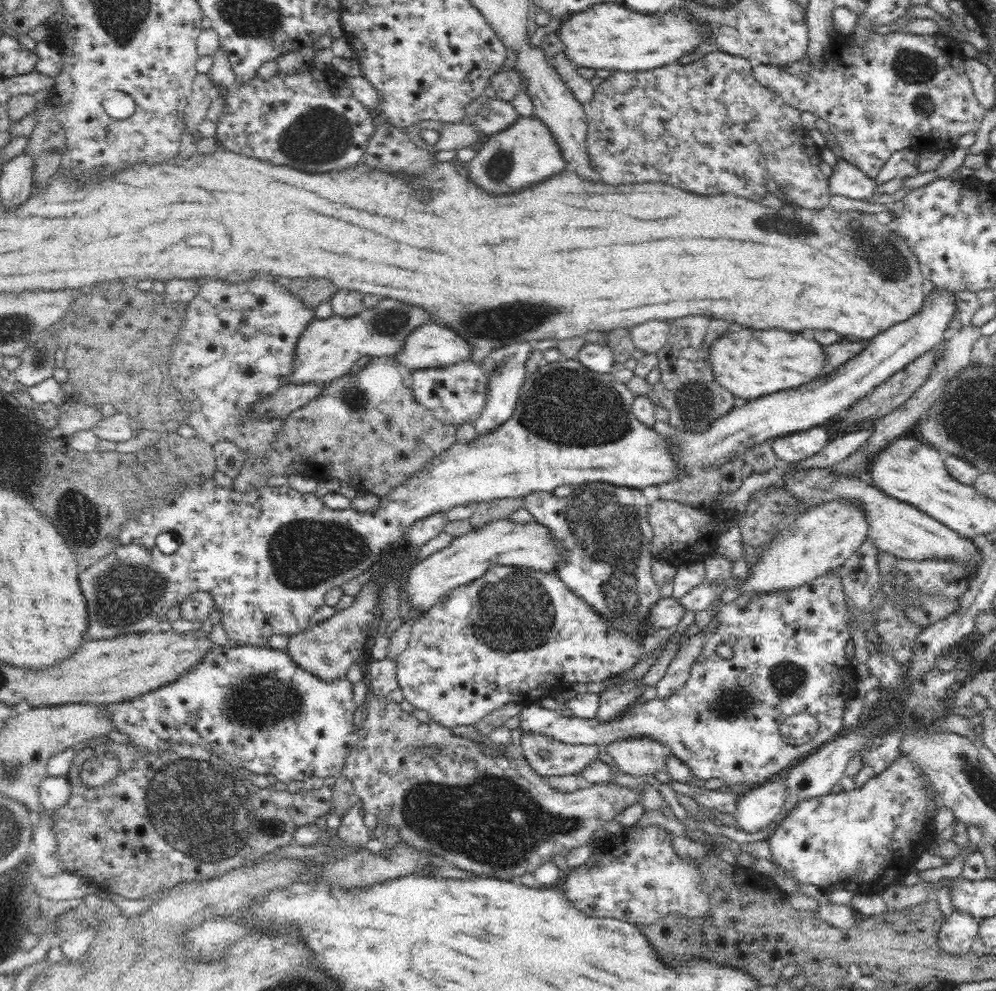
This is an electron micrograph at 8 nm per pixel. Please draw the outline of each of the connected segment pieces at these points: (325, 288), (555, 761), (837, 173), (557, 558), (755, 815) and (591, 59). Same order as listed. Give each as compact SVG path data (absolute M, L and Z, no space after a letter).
M294 278L287 282L287 286L288 291L312 311L324 302L330 302L336 294L336 286L326 278Z
M522 731L525 760L542 777L578 776L604 750L597 744L566 744L544 733Z
M843 158L833 166L829 177L831 196L847 196L858 200L868 200L878 185L873 178L866 176L857 166L846 162Z
M505 517L472 528L463 536L454 537L448 546L407 569L402 587L405 587L411 610L421 610L425 613L455 588L480 578L493 564L556 573L560 563L564 562L564 551L557 546L557 542L551 540L550 533L548 526L534 520L522 524Z
M786 779L753 788L736 803L733 813L736 824L745 833L754 834L771 826L776 816L783 811L788 798Z
M598 3L586 10L574 13L556 30L562 41L566 56L576 67L604 68L610 71L646 71L665 64L676 63L685 54L692 53L694 48L705 42L705 32L701 32L701 24L691 12L683 8L674 8L664 16L648 16L648 14L626 8L619 3Z

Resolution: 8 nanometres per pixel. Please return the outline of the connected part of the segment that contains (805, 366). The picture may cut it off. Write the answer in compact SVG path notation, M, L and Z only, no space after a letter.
M744 327L737 332L727 332L710 348L710 364L718 384L728 389L734 397L752 400L775 392L809 383L825 375L826 355L816 340L806 340L800 332L769 328L754 330Z

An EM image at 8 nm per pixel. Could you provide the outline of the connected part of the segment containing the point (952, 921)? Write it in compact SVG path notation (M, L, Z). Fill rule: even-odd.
M954 910L942 923L938 944L944 952L954 956L971 953L972 942L978 934L978 929L979 920L968 912Z

